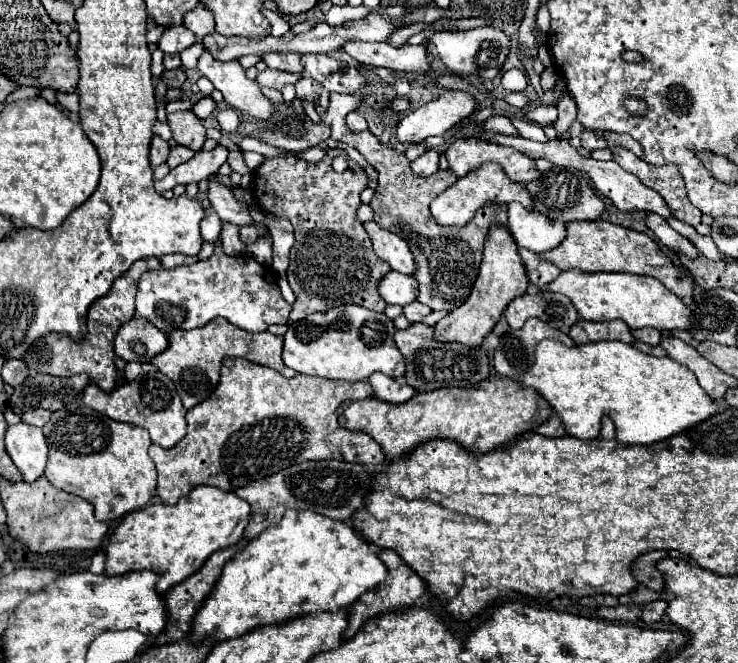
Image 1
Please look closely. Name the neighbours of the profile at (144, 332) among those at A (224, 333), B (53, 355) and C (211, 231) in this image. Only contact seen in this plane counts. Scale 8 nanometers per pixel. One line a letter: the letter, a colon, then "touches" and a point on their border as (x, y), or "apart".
A: touches (163, 350)
B: touches (117, 332)
C: touches (152, 324)

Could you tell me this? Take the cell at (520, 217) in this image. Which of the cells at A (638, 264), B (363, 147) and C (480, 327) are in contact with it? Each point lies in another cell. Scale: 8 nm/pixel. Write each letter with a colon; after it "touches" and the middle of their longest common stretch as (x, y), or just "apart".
A: touches (556, 245)
B: touches (507, 215)
C: touches (511, 237)

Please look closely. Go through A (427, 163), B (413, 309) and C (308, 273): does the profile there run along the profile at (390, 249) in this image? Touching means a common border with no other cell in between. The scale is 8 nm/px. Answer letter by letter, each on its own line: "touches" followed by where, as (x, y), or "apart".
A: apart
B: apart
C: touches (373, 248)

